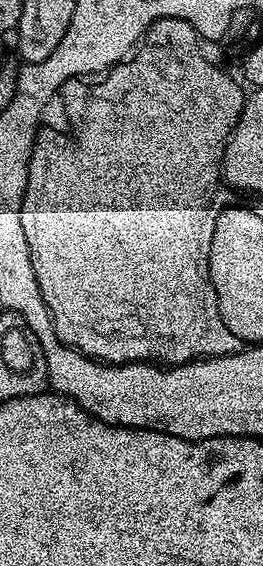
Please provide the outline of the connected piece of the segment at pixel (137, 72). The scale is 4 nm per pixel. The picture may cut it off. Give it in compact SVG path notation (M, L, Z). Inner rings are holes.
M174 17L154 21L136 52L114 65L100 79L92 83L85 79L69 79L64 82L65 113L69 113L69 121L73 121L73 133L37 131L45 145L37 143L37 152L34 154L33 165L29 168L27 187L21 200L21 222L23 235L27 238L27 251L31 255L31 267L35 267L35 279L39 279L39 291L43 291L43 299L47 303L49 314L53 316L58 339L70 349L78 349L83 356L91 357L98 363L130 365L132 361L143 361L168 367L185 365L188 361L199 361L207 357L239 353L247 347L247 339L241 337L241 331L235 329L235 323L219 325L215 309L215 305L219 303L215 301L215 297L219 297L219 293L217 287L211 285L213 277L207 275L207 249L213 231L213 211L209 207L209 195L217 175L218 156L215 153L221 153L221 144L227 143L233 128L237 126L237 117L243 111L247 93L242 90L240 80L231 86L219 83L218 70L210 68L201 60L202 47L202 38L191 27L191 23Z

